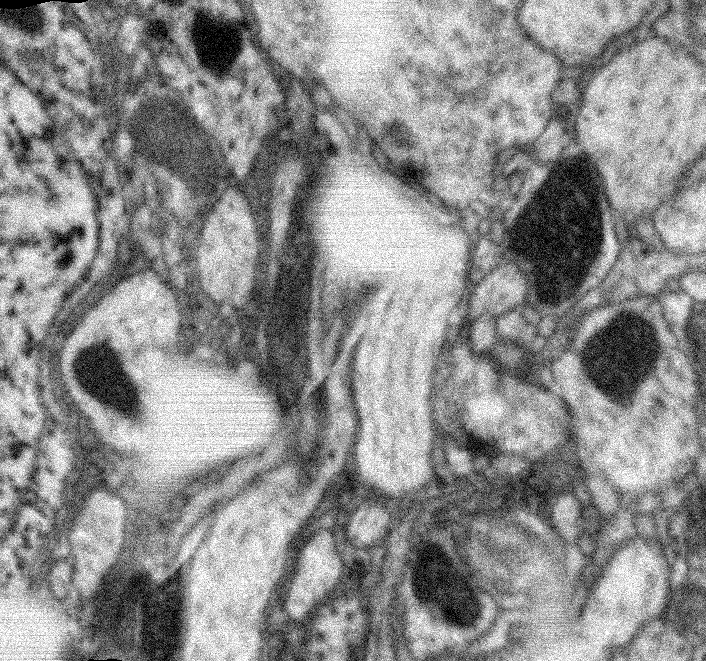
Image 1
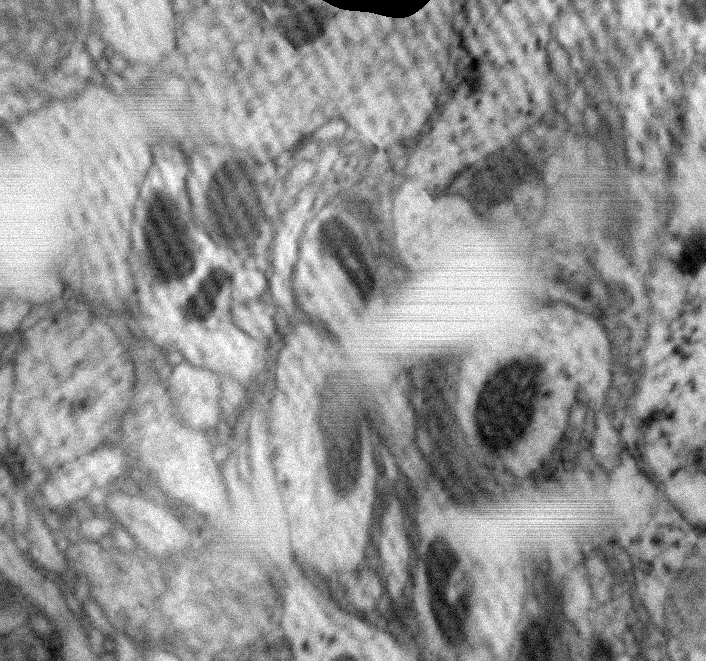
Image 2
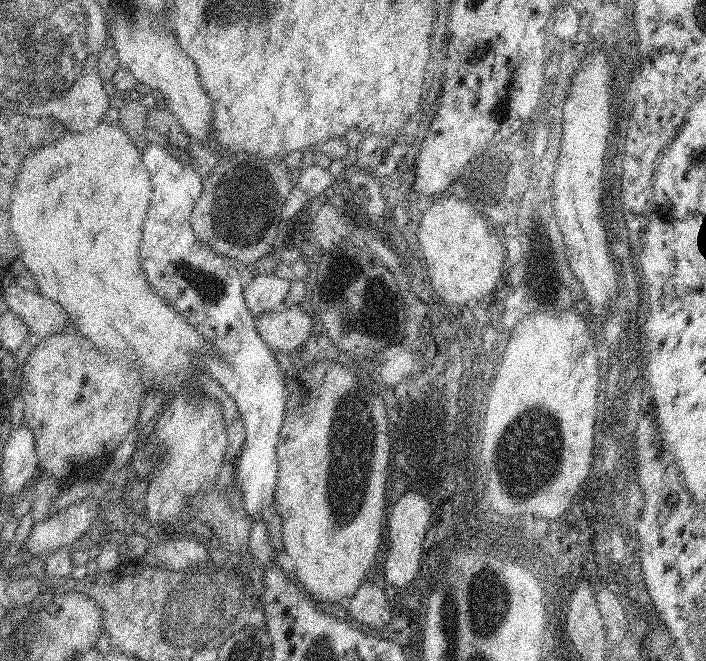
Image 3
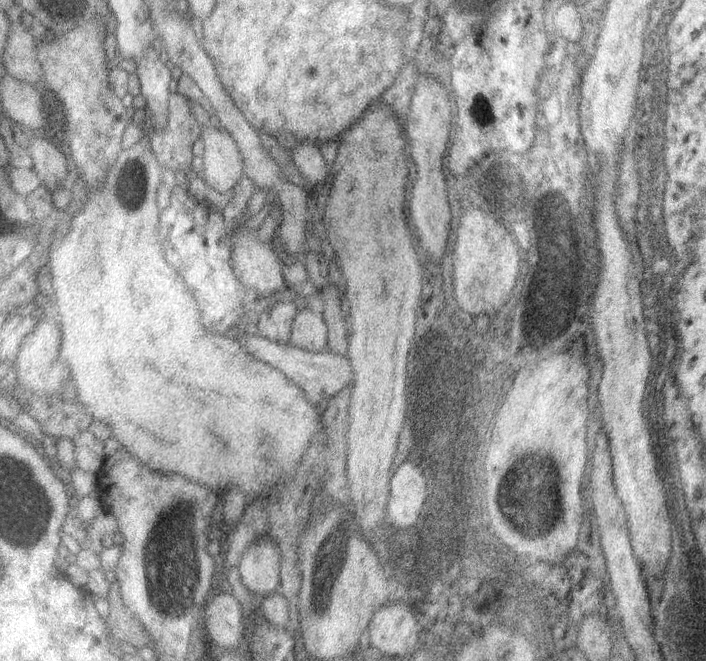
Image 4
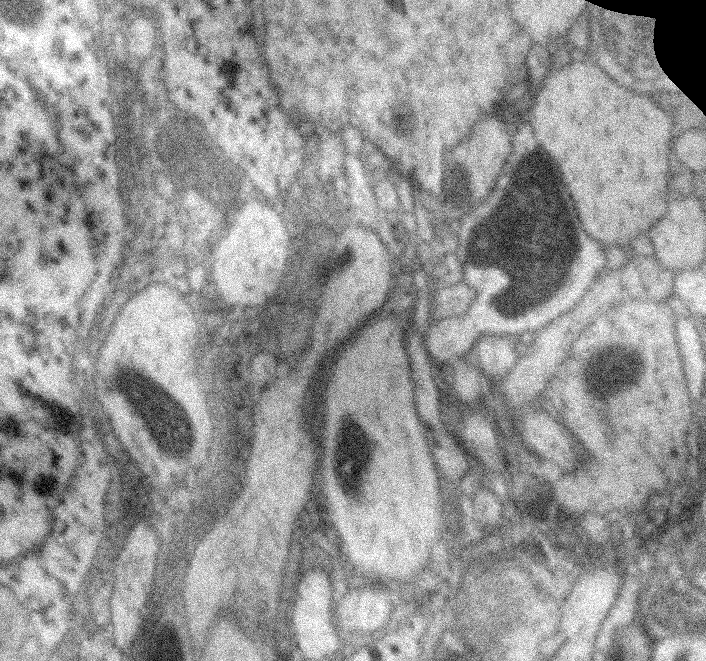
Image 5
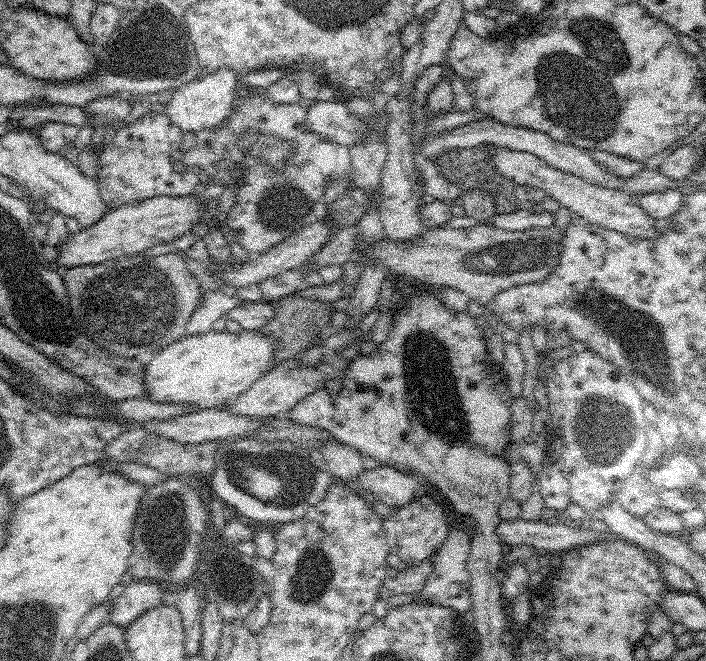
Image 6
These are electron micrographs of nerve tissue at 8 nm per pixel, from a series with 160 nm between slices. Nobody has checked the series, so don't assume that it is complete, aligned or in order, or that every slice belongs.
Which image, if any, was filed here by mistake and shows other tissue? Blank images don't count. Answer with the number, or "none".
6

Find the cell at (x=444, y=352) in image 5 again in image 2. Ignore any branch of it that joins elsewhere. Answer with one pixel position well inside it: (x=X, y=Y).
(x=259, y=319)

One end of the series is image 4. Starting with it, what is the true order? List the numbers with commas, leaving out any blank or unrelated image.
4, 3, 2, 5, 1

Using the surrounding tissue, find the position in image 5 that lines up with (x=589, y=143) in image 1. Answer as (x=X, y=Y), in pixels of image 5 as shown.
(x=549, y=136)

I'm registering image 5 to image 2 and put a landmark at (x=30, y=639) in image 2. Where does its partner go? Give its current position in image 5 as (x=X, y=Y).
(x=662, y=653)

